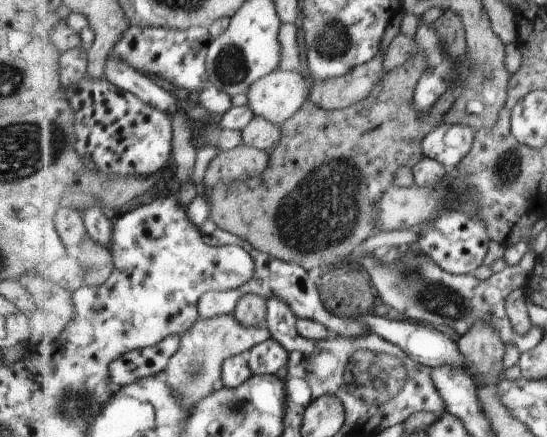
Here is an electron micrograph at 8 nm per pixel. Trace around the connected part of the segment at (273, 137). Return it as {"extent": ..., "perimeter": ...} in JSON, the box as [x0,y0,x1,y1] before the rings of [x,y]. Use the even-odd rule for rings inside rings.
{"extent":[243,116,282,152],"perimeter":[[[255,116],[243,130],[243,142],[261,152],[271,152],[282,141],[282,129],[278,124],[261,116]]]}

